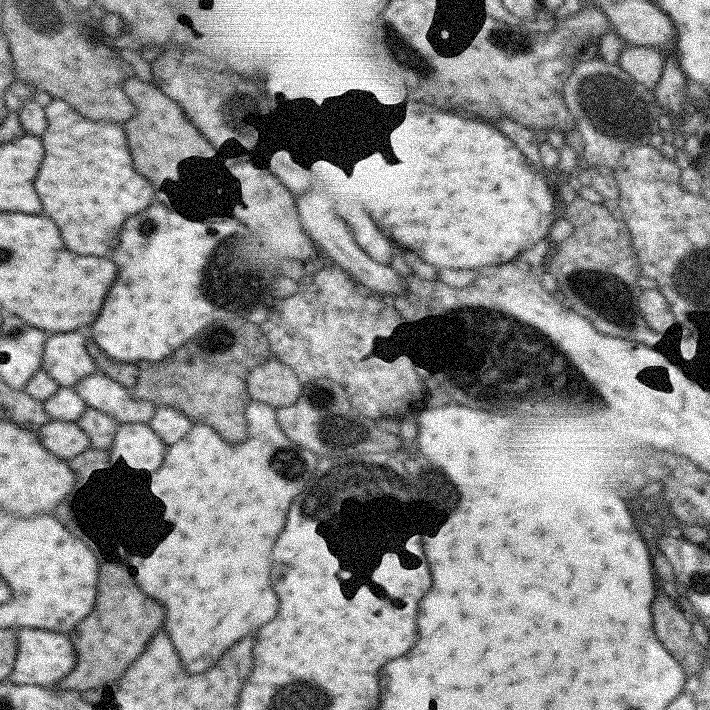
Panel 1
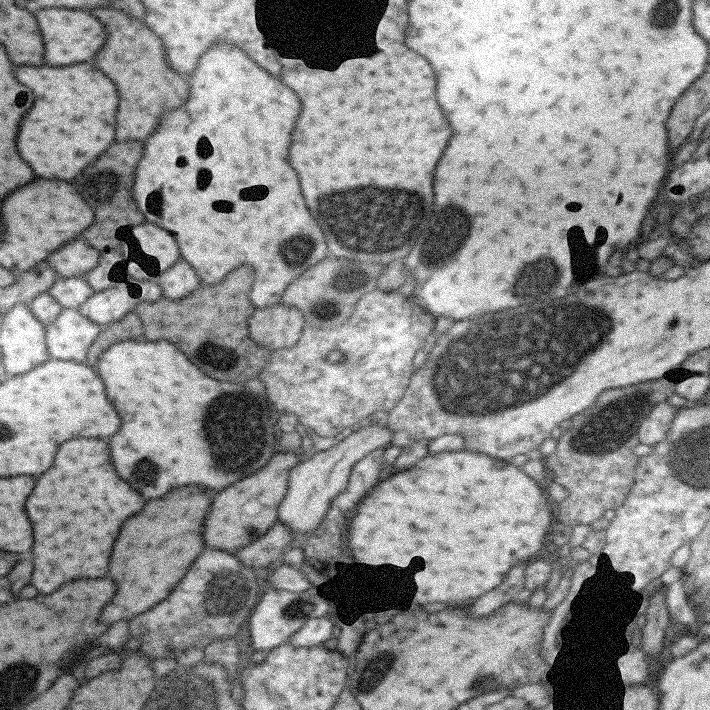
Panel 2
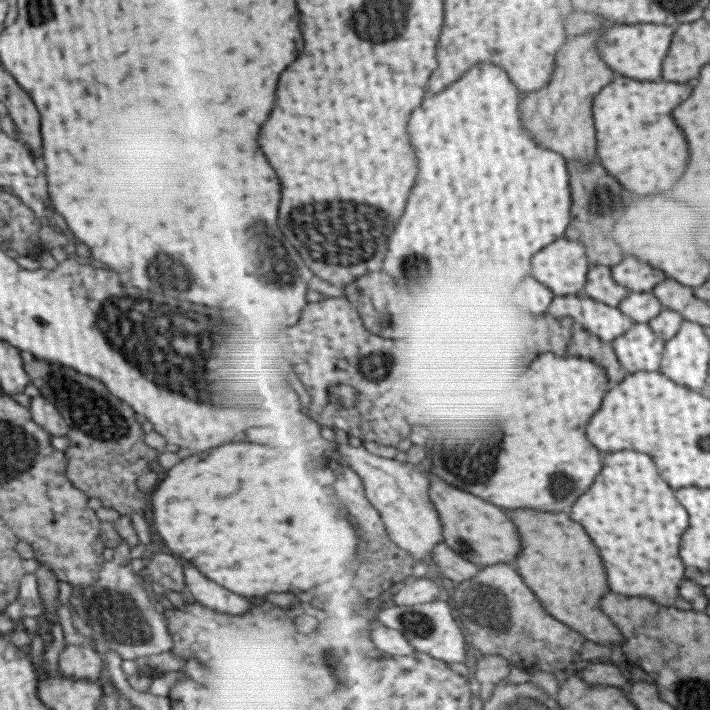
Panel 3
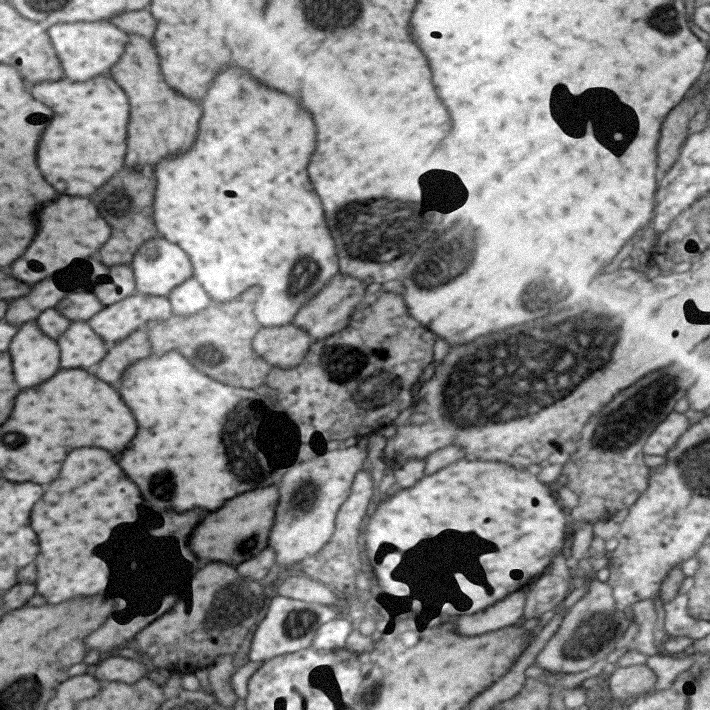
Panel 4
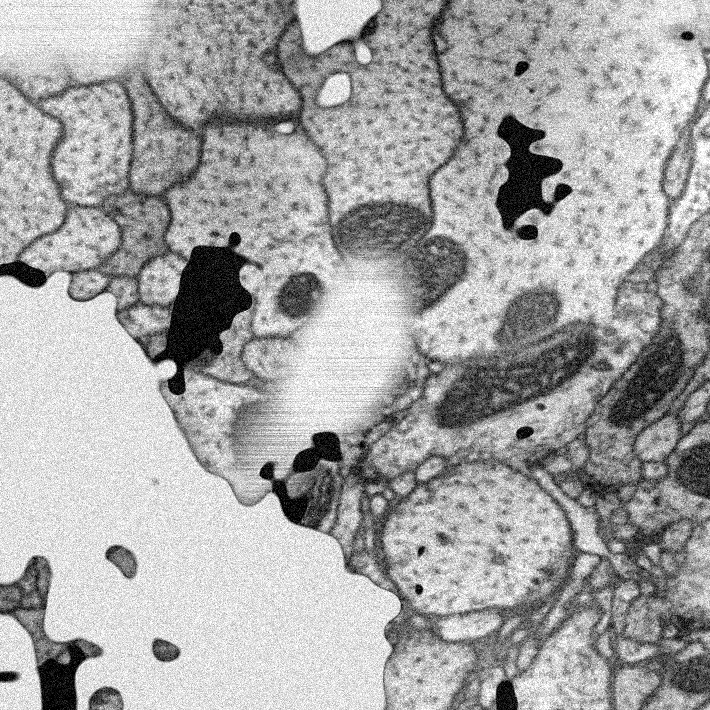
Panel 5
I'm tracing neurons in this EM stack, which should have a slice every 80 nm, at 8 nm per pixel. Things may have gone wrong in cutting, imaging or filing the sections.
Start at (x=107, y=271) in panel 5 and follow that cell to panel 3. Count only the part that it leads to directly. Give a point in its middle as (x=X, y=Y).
(x=598, y=202)

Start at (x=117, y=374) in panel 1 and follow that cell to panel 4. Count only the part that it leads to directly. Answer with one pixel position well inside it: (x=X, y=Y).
(x=135, y=346)

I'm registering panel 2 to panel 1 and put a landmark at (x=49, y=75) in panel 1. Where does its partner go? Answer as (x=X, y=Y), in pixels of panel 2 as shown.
(x=32, y=614)

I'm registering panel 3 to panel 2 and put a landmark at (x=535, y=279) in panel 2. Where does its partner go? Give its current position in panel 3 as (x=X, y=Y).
(x=171, y=269)

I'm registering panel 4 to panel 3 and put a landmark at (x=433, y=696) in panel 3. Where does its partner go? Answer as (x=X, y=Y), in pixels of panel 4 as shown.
(x=285, y=691)

